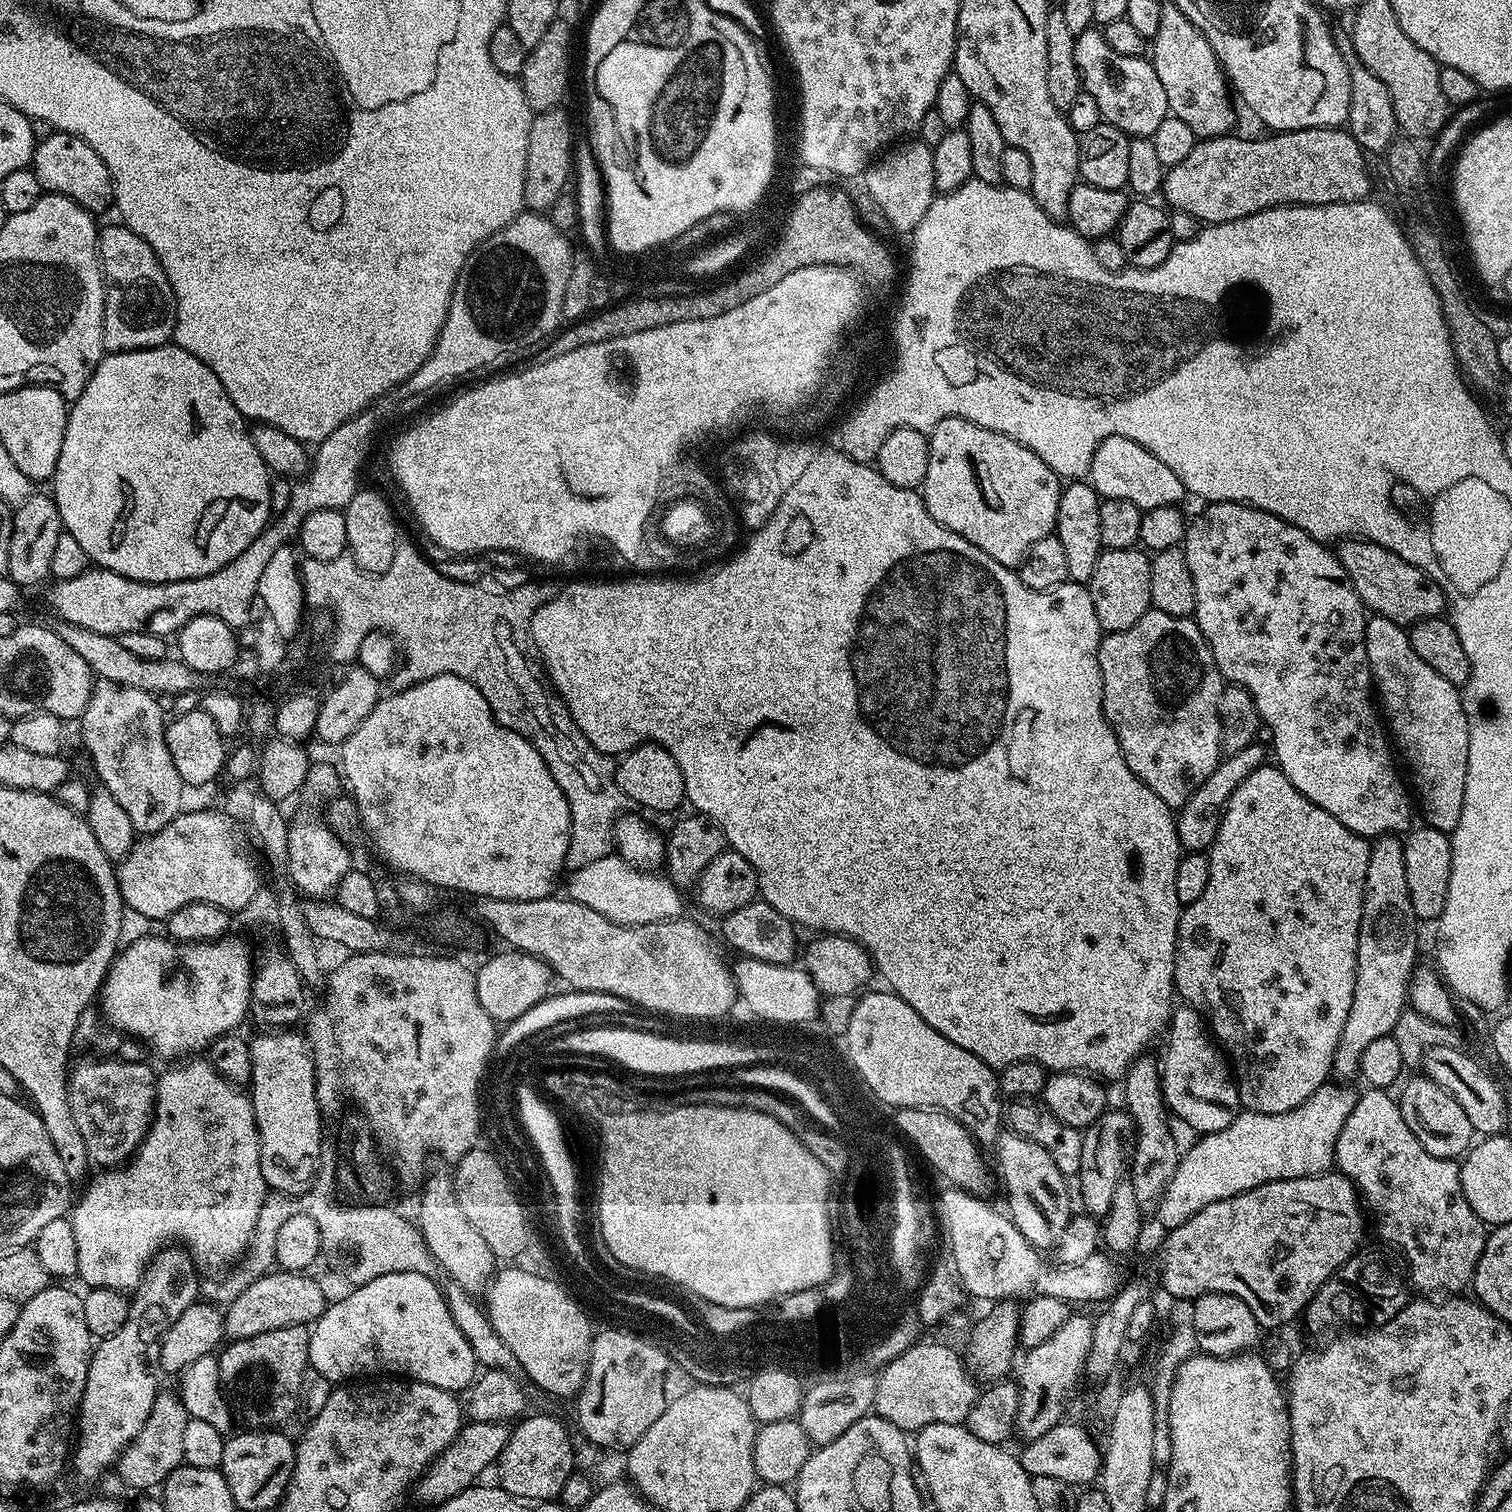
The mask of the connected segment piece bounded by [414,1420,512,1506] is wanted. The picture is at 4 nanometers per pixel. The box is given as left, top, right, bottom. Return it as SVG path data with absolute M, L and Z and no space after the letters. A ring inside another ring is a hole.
M477 1420L465 1423L456 1441L446 1446L446 1450L442 1450L442 1454L429 1466L428 1471L415 1481L414 1493L416 1492L417 1498L424 1504L435 1506L473 1487L483 1477L480 1475L491 1464L493 1467L499 1461L511 1433L512 1428L507 1423L495 1424Z

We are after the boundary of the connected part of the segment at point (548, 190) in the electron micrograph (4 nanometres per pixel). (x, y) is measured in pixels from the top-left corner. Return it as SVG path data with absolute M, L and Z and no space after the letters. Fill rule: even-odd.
M557 106L533 115L526 154L526 174L524 175L524 207L541 214L554 206L559 196L565 195L567 186L574 176L574 139L572 140L572 120Z

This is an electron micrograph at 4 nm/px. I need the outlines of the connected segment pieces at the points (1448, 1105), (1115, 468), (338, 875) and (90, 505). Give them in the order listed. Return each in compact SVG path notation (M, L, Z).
M1417 1074L1413 1080L1407 1080L1403 1081L1404 1089L1398 1092L1398 1099L1402 1118L1406 1118L1406 1126L1414 1130L1414 1138L1418 1138L1418 1142L1422 1142L1424 1149L1434 1154L1434 1158L1456 1160L1463 1157L1474 1143L1472 1123L1466 1110L1462 1110L1452 1095L1438 1086L1438 1082L1429 1080L1427 1076Z
M1108 436L1094 450L1092 465L1087 479L1093 490L1101 498L1122 498L1126 502L1134 502L1142 510L1157 508L1158 506L1176 506L1180 499L1186 496L1182 482L1170 466L1158 462L1150 450L1146 450L1138 442L1121 436Z
M304 816L301 820L292 820L289 830L289 872L287 879L296 883L296 888L304 898L328 898L333 895L348 872L353 871L349 845L340 839L340 835L323 819L315 820Z
M169 342L156 348L114 352L105 355L101 360L90 382L86 382L86 390L82 390L82 394L71 405L62 442L62 454L58 454L58 466L50 481L50 495L58 506L63 531L74 534L74 539L82 545L82 550L86 550L89 561L95 567L105 568L138 582L161 584L202 578L234 562L234 558L238 558L238 554L242 554L242 550L246 550L246 546L250 546L254 538L258 538L270 523L273 515L271 484L266 462L262 462L262 454L258 454L254 447L249 421L244 419L234 402L230 402L222 382L218 382L218 374L214 374L214 370L210 370L206 362L194 358L194 354Z

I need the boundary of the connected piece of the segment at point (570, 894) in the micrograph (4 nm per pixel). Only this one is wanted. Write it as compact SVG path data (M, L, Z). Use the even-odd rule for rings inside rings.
M610 854L606 858L598 858L598 862L590 862L590 866L582 866L571 873L568 880L567 899L578 902L582 906L590 906L590 910L598 910L602 918L615 924L657 924L663 920L675 920L681 915L676 904L682 899L681 889L677 888L667 875L655 871L642 872L627 864L618 854Z

